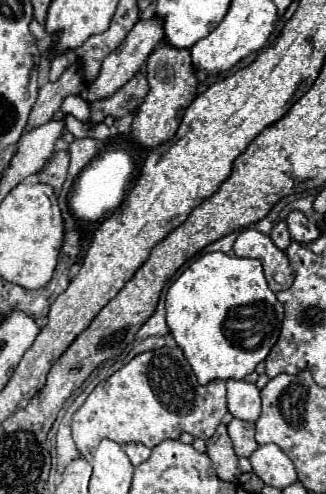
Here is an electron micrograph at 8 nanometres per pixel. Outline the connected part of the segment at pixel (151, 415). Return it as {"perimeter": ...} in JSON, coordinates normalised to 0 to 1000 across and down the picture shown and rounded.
{"perimeter":[[[500,700],[439,713],[273,798],[224,842],[224,891],[255,923],[285,919],[316,887],[359,899],[433,895],[451,907],[475,907],[512,887],[543,891],[555,874],[641,891],[696,834],[690,798],[684,769],[653,769],[635,781],[604,773],[555,704]]]}

